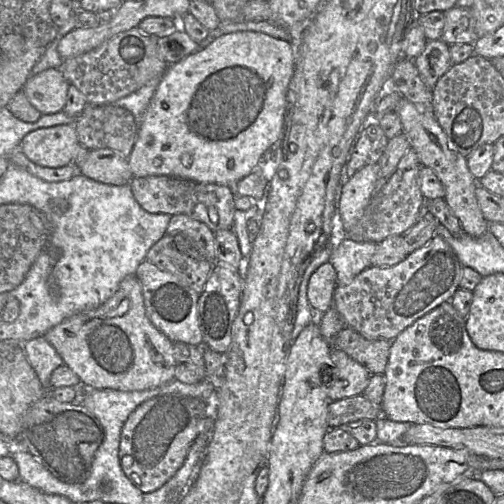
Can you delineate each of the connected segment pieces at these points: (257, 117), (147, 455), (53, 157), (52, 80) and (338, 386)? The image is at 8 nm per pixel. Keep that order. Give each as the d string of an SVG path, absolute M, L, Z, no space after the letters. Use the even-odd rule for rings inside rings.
M236 31L215 38L206 47L183 58L177 63L169 64L150 101L142 122L138 126L138 136L130 155L127 157L133 177L165 175L183 178L198 183L215 183L233 186L247 176L262 160L262 155L273 144L281 141L287 107L287 91L294 73L296 48L291 42L273 38L267 34L254 31Z
M167 394L142 402L122 428L119 460L123 472L142 493L159 489L183 465L193 441L201 433L203 419L211 414L211 404L199 398Z
M58 125L28 133L19 149L38 166L58 168L71 165L79 145L74 125Z
M49 68L31 75L22 91L34 108L49 115L63 110L69 85L59 68Z
M331 348L330 359L337 368L337 379L325 387L328 399L336 401L361 395L372 374L341 350Z

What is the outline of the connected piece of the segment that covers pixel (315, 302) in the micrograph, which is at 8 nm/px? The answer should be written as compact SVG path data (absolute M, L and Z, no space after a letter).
M329 261L321 264L312 273L308 281L307 297L316 315L324 314L333 305L337 286L337 273Z

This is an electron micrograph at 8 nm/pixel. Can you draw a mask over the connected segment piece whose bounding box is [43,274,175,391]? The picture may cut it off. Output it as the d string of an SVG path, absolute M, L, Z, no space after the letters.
M136 274L126 276L116 292L93 310L73 315L49 329L43 336L81 380L85 388L143 391L175 379L173 342L146 315L142 287Z

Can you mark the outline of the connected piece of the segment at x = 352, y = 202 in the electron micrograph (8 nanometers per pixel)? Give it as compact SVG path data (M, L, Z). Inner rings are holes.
M378 163L368 164L351 177L345 177L337 207L344 232L360 219L380 182L385 180L381 178Z

